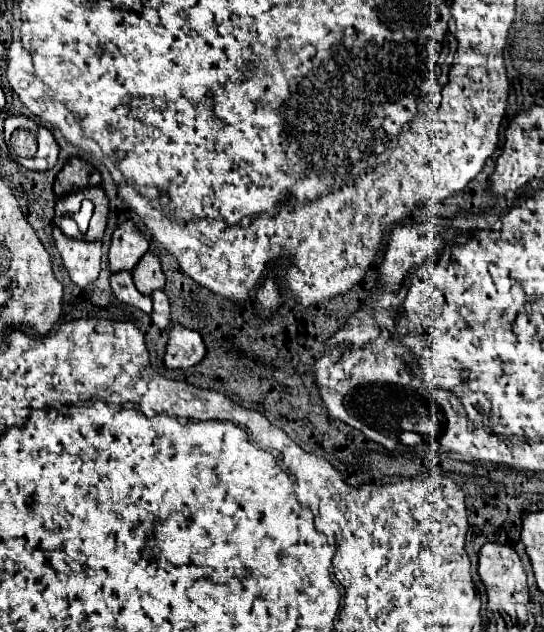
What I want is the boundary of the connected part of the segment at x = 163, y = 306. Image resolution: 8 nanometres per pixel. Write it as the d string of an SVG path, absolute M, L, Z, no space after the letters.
M155 291L155 293L151 295L151 299L153 299L153 313L151 313L153 323L155 323L161 331L165 331L165 329L169 327L169 323L171 323L169 299L167 299L167 295L165 295L163 291Z

